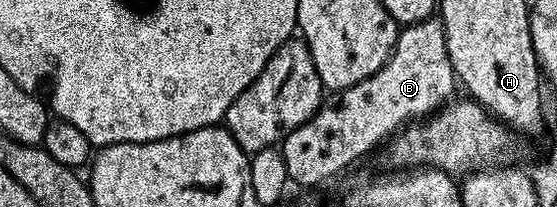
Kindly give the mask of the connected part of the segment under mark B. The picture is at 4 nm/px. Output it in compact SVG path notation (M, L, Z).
M429 20L403 27L392 58L374 76L325 97L309 122L289 132L282 143L289 179L295 185L316 186L334 177L379 142L387 143L405 126L436 113L455 90L458 83L446 52L444 23Z

